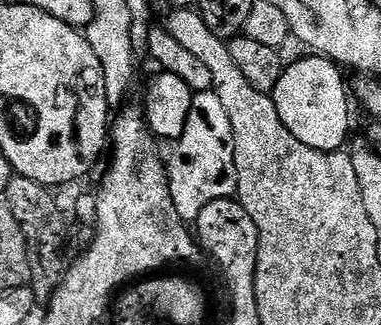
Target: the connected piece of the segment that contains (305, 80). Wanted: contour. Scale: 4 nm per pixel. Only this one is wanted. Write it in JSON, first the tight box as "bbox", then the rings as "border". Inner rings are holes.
{"bbox":[273,53,351,151],"border":[[[309,53],[306,56],[306,59],[297,59],[286,66],[279,85],[273,90],[273,104],[275,109],[279,109],[283,125],[287,125],[289,132],[299,141],[303,141],[303,145],[316,151],[340,151],[346,146],[345,138],[349,135],[349,99],[351,103],[350,92],[349,95],[345,92],[342,68],[324,55]]]}

